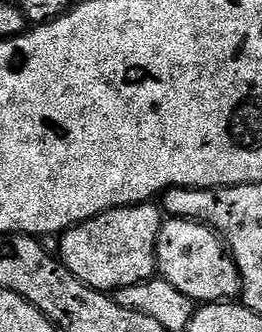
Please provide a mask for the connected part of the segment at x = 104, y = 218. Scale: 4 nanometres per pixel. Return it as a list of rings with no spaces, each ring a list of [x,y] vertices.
[[[143,203],[109,209],[107,213],[72,226],[57,238],[56,253],[62,268],[72,271],[72,275],[76,275],[76,279],[83,281],[89,289],[109,294],[151,280],[158,268],[156,239],[164,220],[163,210],[156,206]]]

